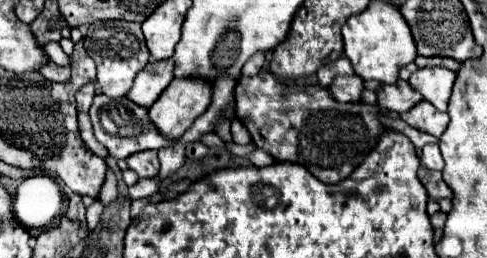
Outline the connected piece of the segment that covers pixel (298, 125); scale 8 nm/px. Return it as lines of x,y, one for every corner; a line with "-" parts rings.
261,70
253,78
239,78
235,86
235,114
243,122
243,126
249,130
251,140
257,148
269,152
277,162
295,162
305,166
315,178
319,178
325,184
337,184
365,160
365,156
375,148
379,132
383,132
383,124
377,118
379,106
369,106
361,102
353,104
341,104
335,102
329,96
327,88
321,88
319,84
309,84
303,90
289,92
289,88
277,80
267,70

